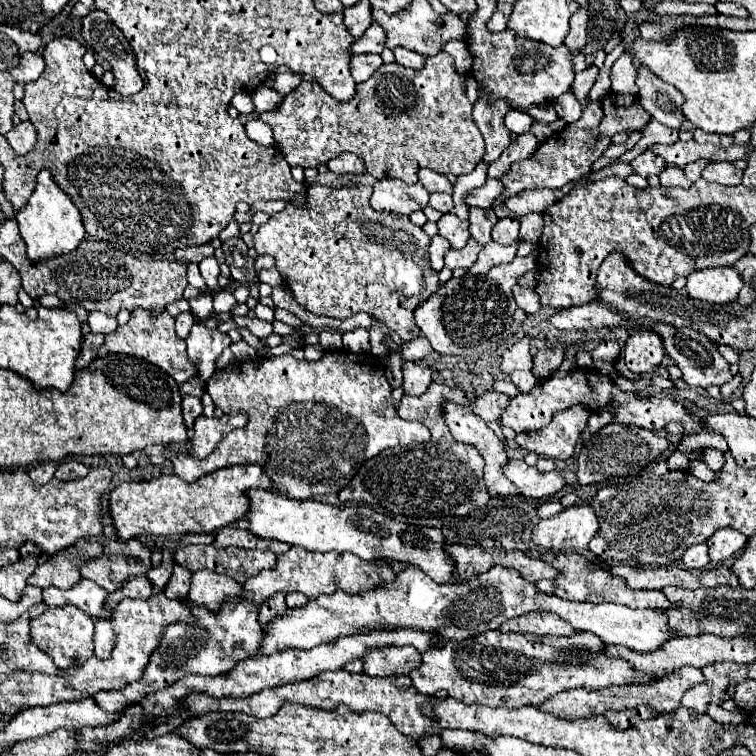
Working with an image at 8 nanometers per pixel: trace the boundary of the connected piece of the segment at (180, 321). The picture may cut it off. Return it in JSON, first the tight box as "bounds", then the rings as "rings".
{"bounds":[175,312,193,338],"rings":[[[181,312],[177,318],[175,318],[175,328],[177,328],[177,336],[185,338],[189,334],[189,328],[193,326],[193,314],[191,312]]]}

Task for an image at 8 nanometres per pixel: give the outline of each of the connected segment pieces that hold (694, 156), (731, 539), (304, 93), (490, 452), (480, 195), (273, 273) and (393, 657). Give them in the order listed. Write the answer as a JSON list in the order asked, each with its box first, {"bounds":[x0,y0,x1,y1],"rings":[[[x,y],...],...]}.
[{"bounds":[649,140,747,166],"rings":[[[695,140],[689,142],[677,142],[671,146],[663,146],[663,144],[651,144],[649,150],[655,156],[661,156],[669,166],[687,166],[689,162],[695,162],[699,158],[707,158],[707,160],[737,160],[737,158],[745,158],[747,156],[747,148],[741,146],[731,146],[729,150],[719,150],[713,148],[713,144],[697,144]]]},{"bounds":[707,528,747,564],"rings":[[[721,528],[717,530],[709,540],[707,540],[707,546],[709,546],[709,556],[711,556],[711,562],[719,564],[735,554],[739,554],[743,550],[747,542],[747,536],[743,536],[741,532],[737,532],[735,528]]]},{"bounds":[259,52,485,184],"rings":[[[439,52],[429,56],[421,70],[405,68],[395,62],[383,64],[367,82],[357,84],[357,92],[349,102],[337,102],[327,92],[321,92],[315,82],[303,80],[291,94],[285,96],[277,110],[263,112],[259,118],[273,128],[273,136],[283,148],[283,156],[291,168],[317,168],[341,152],[351,152],[363,160],[367,174],[377,180],[399,178],[407,184],[415,184],[419,168],[459,176],[473,172],[481,162],[485,146],[479,128],[471,120],[471,108],[473,104],[467,98],[467,76],[455,70],[453,56]]]},{"bounds":[443,400,519,496],"rings":[[[445,400],[445,402],[443,402],[443,418],[445,418],[445,422],[447,422],[447,426],[449,426],[449,430],[451,430],[451,434],[453,434],[453,438],[455,438],[457,442],[475,446],[475,448],[481,452],[481,456],[483,456],[483,460],[485,460],[485,476],[483,476],[483,478],[485,478],[485,484],[487,484],[489,494],[491,494],[491,496],[497,496],[497,494],[499,494],[499,496],[515,496],[515,494],[519,494],[517,488],[515,488],[515,484],[509,482],[509,480],[503,476],[503,472],[501,472],[501,464],[505,464],[507,454],[505,454],[503,442],[495,436],[493,428],[491,428],[485,420],[481,420],[477,414],[473,414],[473,412],[469,410],[469,406],[455,404],[453,400]]]},{"bounds":[465,178,505,208],"rings":[[[487,178],[487,182],[481,188],[475,188],[469,192],[469,196],[465,198],[467,206],[479,206],[479,208],[489,208],[493,206],[493,202],[505,192],[505,186],[501,180],[491,180]]]},{"bounds":[258,268,283,287],"rings":[[[270,268],[258,271],[258,280],[260,283],[269,284],[271,287],[279,286],[283,283],[282,277],[276,268]]]},{"bounds":[363,646,421,678],"rings":[[[413,646],[373,648],[363,656],[363,672],[371,678],[409,674],[421,666],[421,654]]]}]

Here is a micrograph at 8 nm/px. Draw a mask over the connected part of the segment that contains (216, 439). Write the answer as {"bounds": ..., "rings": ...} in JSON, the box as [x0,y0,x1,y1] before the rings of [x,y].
{"bounds":[191,412,249,458],"rings":[[[245,412],[239,414],[223,414],[221,418],[199,416],[193,426],[193,448],[191,454],[197,458],[209,456],[217,444],[235,428],[245,428],[249,416]]]}

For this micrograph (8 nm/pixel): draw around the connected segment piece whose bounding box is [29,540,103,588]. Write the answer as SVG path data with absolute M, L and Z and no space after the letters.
M79 540L77 544L55 552L53 556L49 556L47 562L39 564L33 576L29 576L29 584L39 588L49 588L49 586L71 588L81 578L79 574L81 564L85 564L95 556L101 556L101 552L103 552L101 542Z

